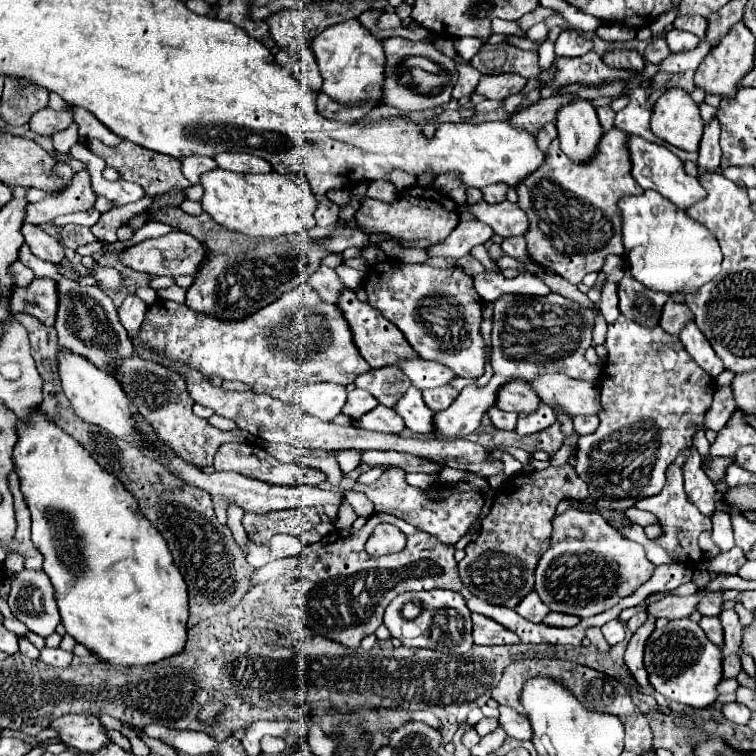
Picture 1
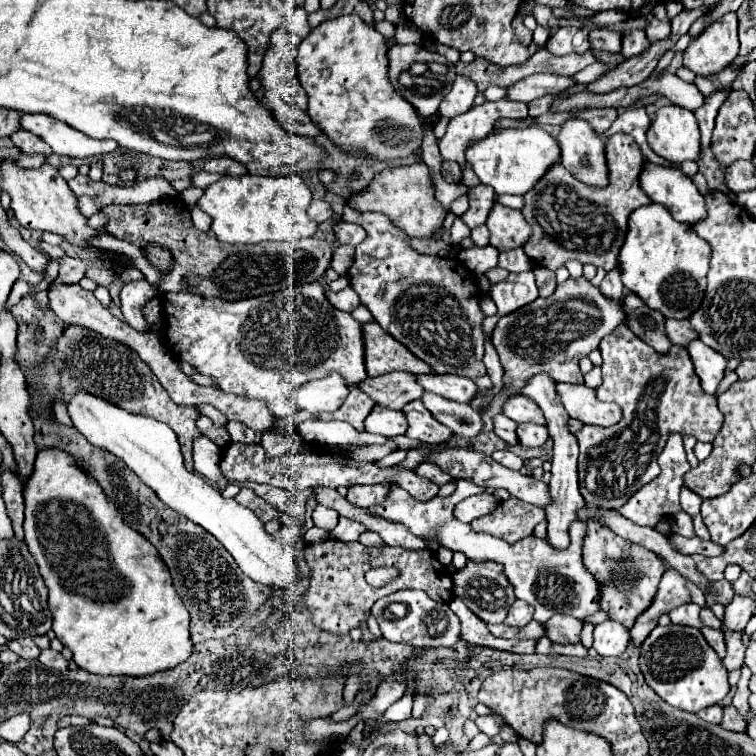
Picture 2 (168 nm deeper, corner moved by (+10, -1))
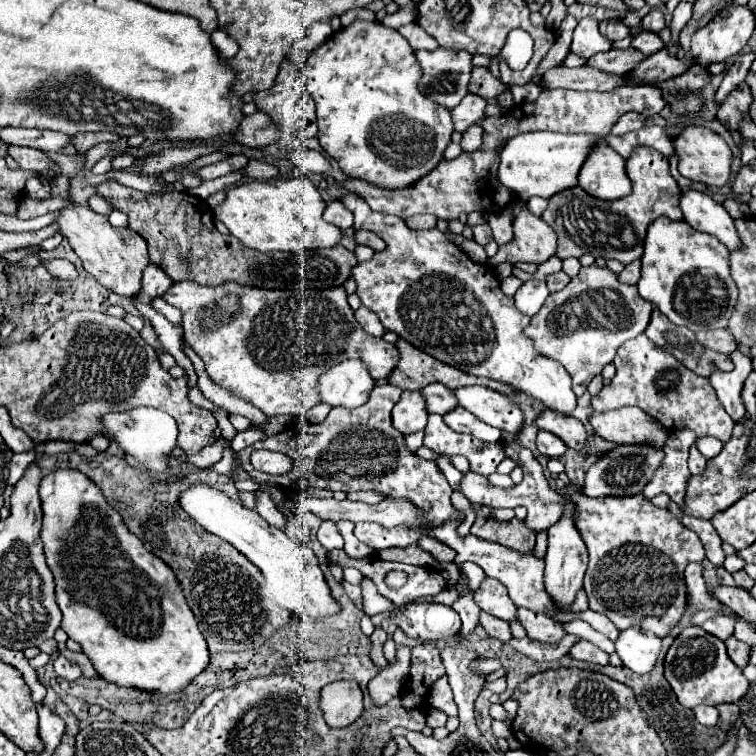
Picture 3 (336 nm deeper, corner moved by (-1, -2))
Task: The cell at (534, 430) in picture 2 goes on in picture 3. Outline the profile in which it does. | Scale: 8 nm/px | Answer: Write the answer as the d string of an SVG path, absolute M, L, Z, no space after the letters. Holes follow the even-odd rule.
M539 431L539 435L537 435L537 449L545 457L561 457L561 455L565 455L567 445L557 435L551 435L547 431Z

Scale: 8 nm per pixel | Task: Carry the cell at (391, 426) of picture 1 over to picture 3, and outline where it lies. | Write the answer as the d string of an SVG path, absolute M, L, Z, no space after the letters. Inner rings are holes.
M403 391L399 403L393 407L393 425L403 435L425 429L427 425L427 405L419 391Z

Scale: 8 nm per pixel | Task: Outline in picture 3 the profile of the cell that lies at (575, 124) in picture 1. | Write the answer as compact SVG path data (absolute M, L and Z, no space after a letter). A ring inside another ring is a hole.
M599 143L587 157L585 165L579 173L579 187L587 191L591 197L603 199L603 201L615 201L631 193L631 181L627 173L623 171L625 161L621 155L615 155L615 151Z

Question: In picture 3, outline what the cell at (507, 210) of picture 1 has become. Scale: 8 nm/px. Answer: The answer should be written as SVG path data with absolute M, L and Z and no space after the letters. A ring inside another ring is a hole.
M515 201L513 203L513 231L515 231L515 239L509 243L509 245L501 245L497 255L493 259L489 259L491 265L499 265L503 261L511 261L511 263L517 263L517 261L525 261L525 263L535 263L535 265L541 265L545 263L549 257L555 255L557 251L557 235L555 231L543 223L541 217L535 217L531 215L525 207L523 207L523 201Z

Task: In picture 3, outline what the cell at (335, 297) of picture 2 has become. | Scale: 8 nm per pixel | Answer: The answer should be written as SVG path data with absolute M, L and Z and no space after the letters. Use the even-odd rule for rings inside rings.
M361 305L361 307L355 311L355 317L357 317L357 321L359 321L359 325L361 325L363 331L367 331L367 333L371 333L371 335L375 335L375 337L383 337L385 329L381 327L379 317L377 317L373 311L369 311L367 307Z

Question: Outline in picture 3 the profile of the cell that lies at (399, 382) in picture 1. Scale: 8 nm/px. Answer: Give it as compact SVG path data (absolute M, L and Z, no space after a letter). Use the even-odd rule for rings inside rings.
M431 383L425 389L421 389L421 393L425 395L429 413L445 415L447 411L453 411L455 407L459 407L459 401L455 399L455 393L441 383Z

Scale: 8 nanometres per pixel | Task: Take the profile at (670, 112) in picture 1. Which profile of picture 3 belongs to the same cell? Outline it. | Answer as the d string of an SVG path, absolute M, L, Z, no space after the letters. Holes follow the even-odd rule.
M695 125L695 127L687 127L683 129L683 133L673 141L675 151L679 155L679 173L687 179L699 181L707 187L725 187L731 181L731 149L729 145L711 129L703 127L703 125Z

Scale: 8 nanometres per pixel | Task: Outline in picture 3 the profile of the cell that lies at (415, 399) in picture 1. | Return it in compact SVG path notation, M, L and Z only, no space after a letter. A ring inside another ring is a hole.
M429 415L425 427L425 447L441 455L463 455L471 461L471 469L481 475L491 475L497 471L497 465L505 459L501 443L483 443L473 435L451 431L441 415Z

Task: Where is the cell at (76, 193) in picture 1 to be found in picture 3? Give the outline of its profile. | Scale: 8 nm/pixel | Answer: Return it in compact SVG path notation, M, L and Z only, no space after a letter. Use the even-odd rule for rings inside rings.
M93 195L93 197L91 197L89 207L91 207L95 213L99 213L99 215L109 215L109 213L113 211L111 205L109 205L105 199L101 199L99 195Z

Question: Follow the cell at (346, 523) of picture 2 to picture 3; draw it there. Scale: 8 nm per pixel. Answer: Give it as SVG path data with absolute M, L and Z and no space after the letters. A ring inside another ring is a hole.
M381 385L371 391L369 401L363 407L357 409L345 409L345 407L333 407L331 413L323 423L317 425L307 425L303 431L303 437L299 435L299 447L293 443L285 443L285 439L279 437L267 437L261 439L243 451L237 453L239 465L257 481L271 481L281 487L307 483L311 487L321 487L321 489L331 489L331 491L379 491L385 497L393 499L407 499L415 507L419 507L425 515L425 523L421 527L393 527L387 529L379 523L357 523L354 527L354 534L357 539L373 547L375 551L379 549L389 549L389 547L407 547L411 543L417 543L425 531L431 527L439 527L443 523L463 519L461 511L453 507L451 503L451 493L453 489L449 487L445 475L433 461L423 461L415 453L411 453L405 445L405 437L401 431L395 431L391 423L391 409L399 401L401 389L393 385ZM255 449L271 449L271 451L281 451L289 453L293 457L295 467L285 473L285 475L267 475L261 471L255 471L249 463L249 455Z

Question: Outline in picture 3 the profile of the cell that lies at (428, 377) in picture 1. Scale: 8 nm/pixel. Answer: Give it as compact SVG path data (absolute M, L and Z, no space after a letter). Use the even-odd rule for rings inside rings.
M481 385L461 387L455 391L455 395L461 407L475 413L475 417L483 423L507 431L509 435L513 435L513 439L519 437L525 423L525 415L519 405L515 405L509 397Z

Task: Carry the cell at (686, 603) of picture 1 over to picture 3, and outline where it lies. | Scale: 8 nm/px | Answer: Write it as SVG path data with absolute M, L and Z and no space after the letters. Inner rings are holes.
M715 617L715 619L707 619L703 625L701 625L707 633L719 637L721 641L729 639L733 635L733 627L735 627L735 621L731 617Z

